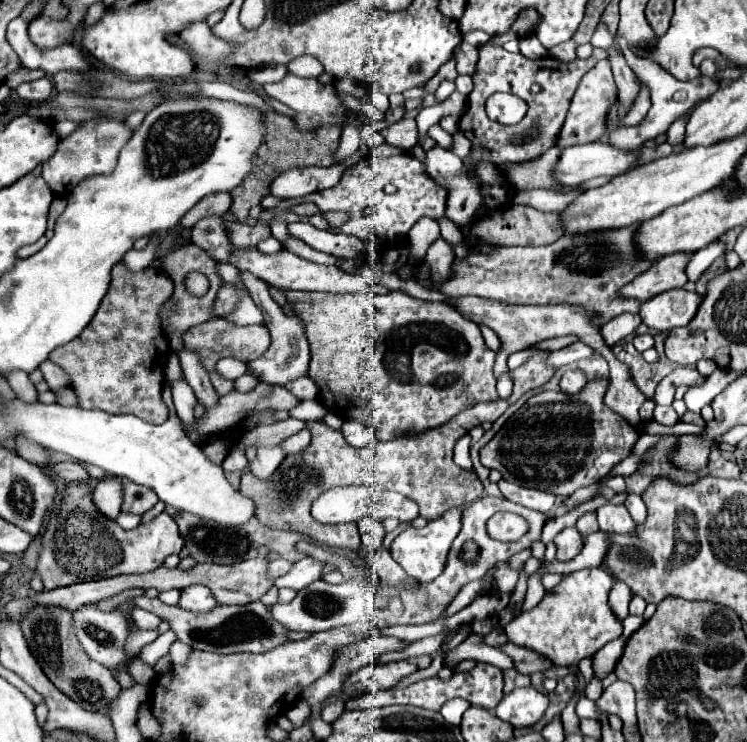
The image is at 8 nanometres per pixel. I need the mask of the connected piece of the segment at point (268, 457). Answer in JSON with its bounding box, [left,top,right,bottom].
[249,445,285,481]

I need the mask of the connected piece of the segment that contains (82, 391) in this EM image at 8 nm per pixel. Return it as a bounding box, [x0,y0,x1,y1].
[51,263,173,425]

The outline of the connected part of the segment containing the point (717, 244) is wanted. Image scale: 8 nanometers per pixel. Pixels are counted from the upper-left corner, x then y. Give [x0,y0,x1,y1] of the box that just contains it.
[687,241,725,281]

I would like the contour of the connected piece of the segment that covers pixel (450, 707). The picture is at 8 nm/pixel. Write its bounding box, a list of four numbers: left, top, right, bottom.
[439,699,469,725]

